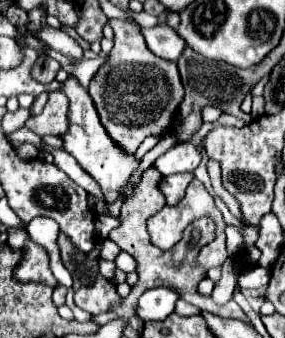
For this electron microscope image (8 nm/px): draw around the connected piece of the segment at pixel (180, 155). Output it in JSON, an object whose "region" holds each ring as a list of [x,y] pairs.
{"region":[[[177,143],[167,153],[157,157],[155,167],[159,169],[161,175],[171,175],[171,173],[195,171],[199,163],[201,163],[201,155],[191,143]]]}

